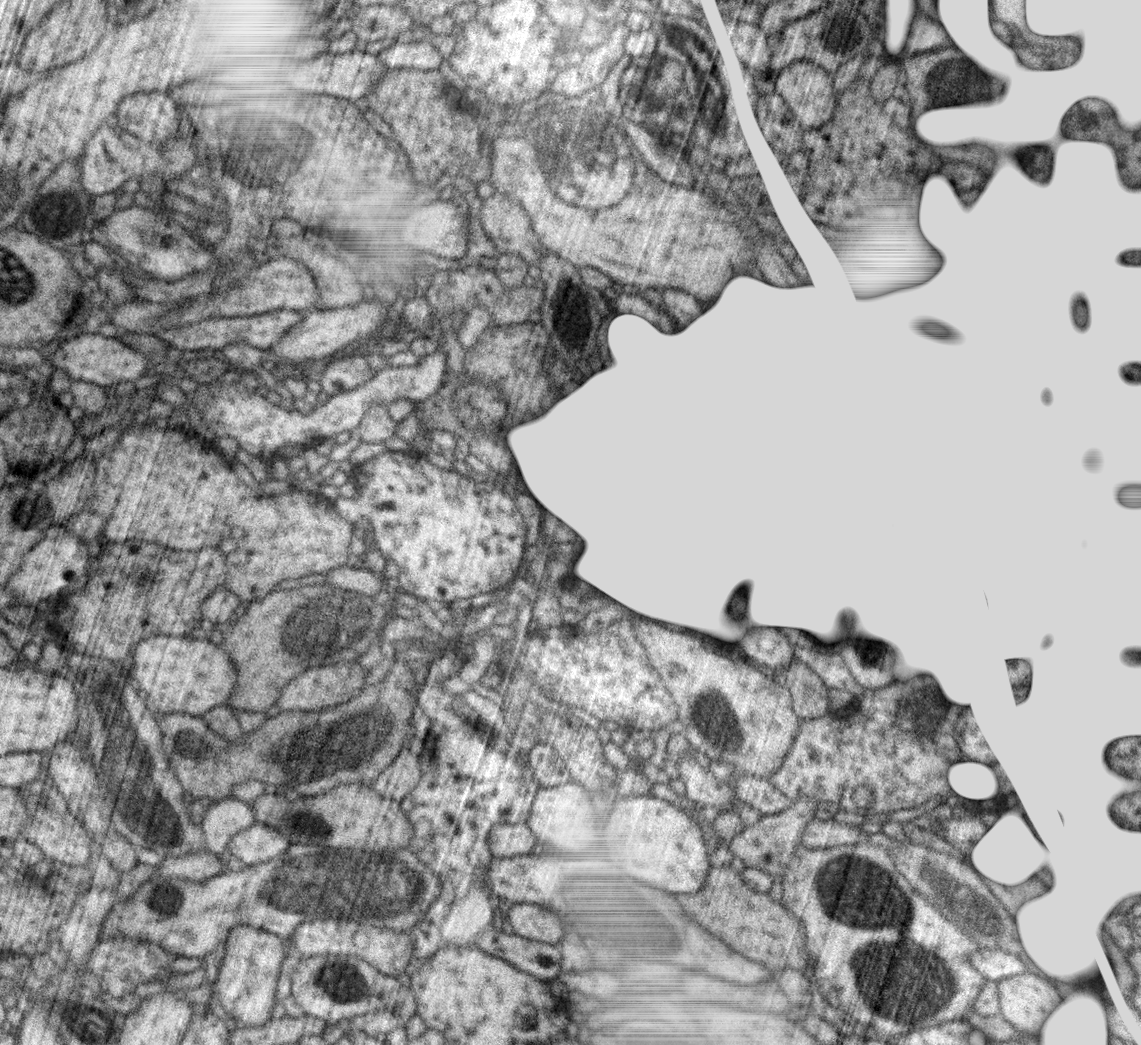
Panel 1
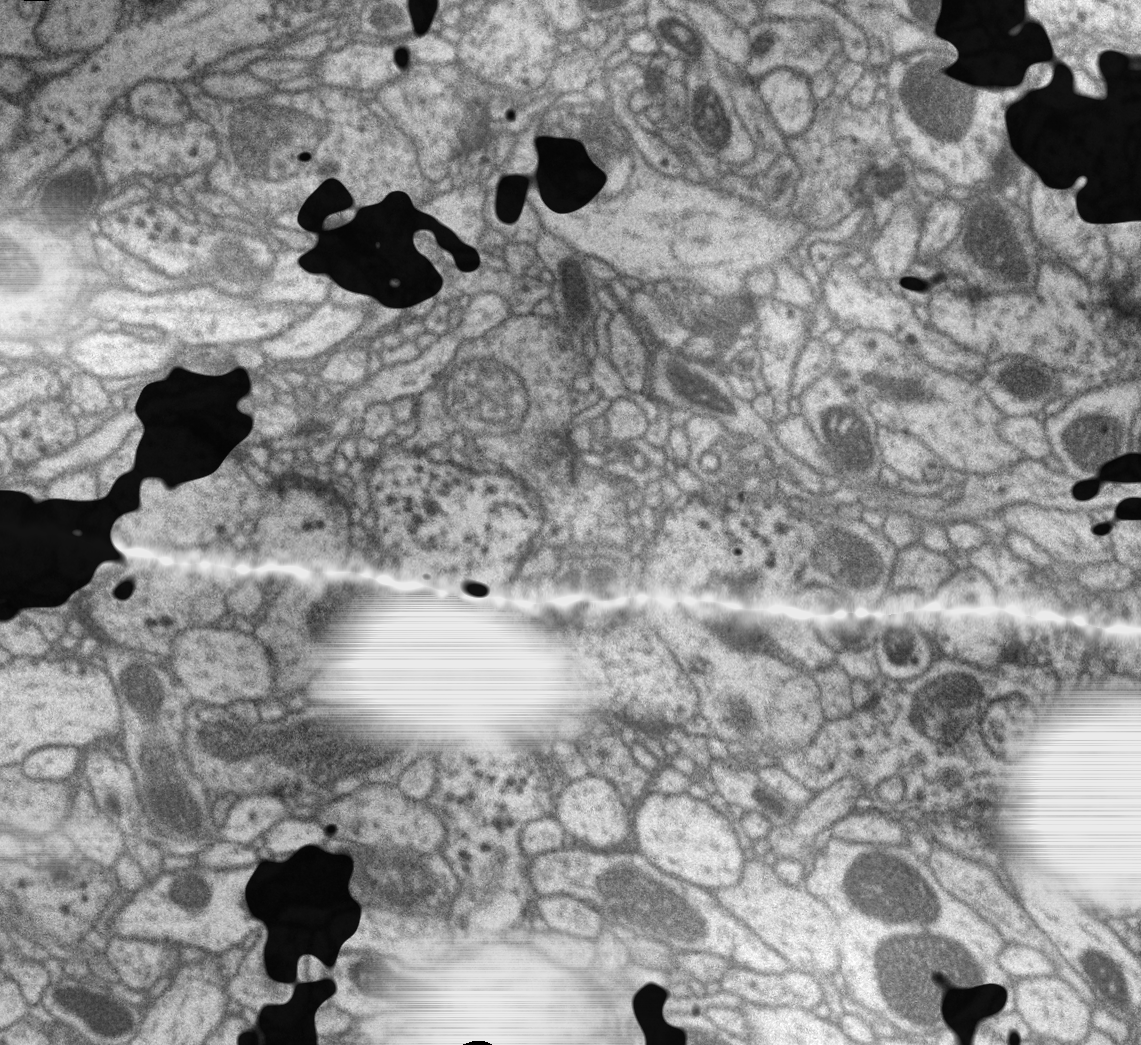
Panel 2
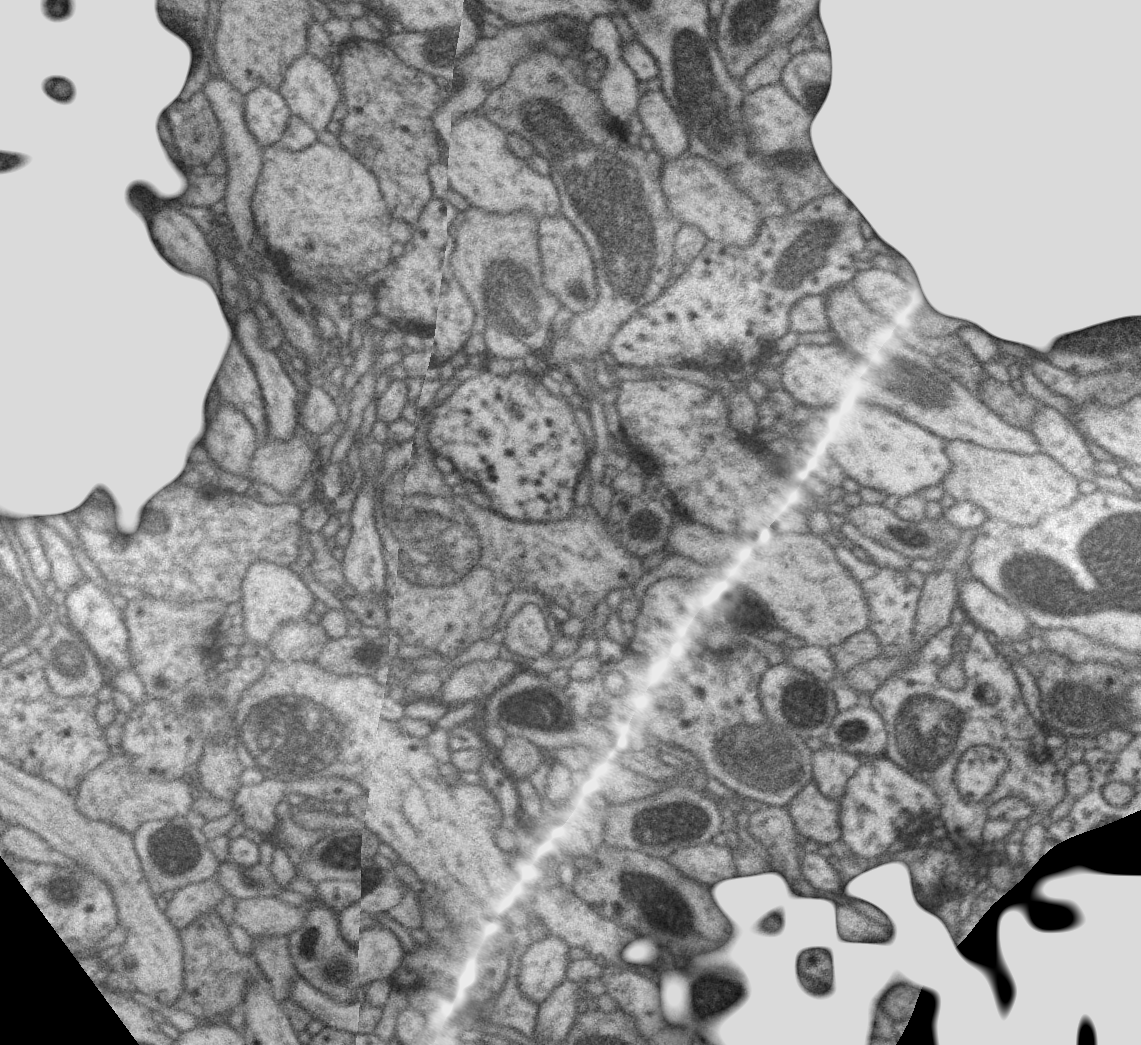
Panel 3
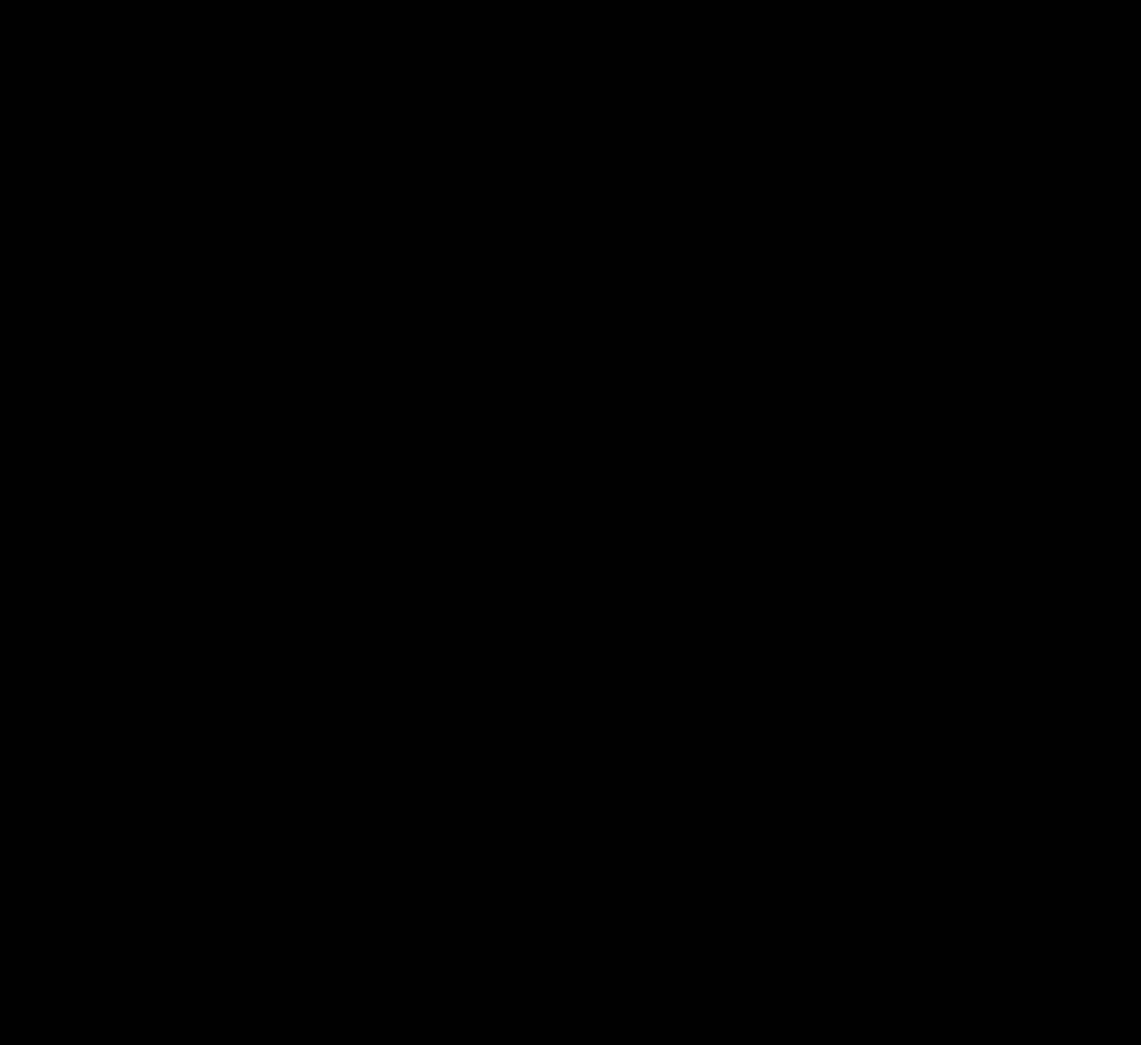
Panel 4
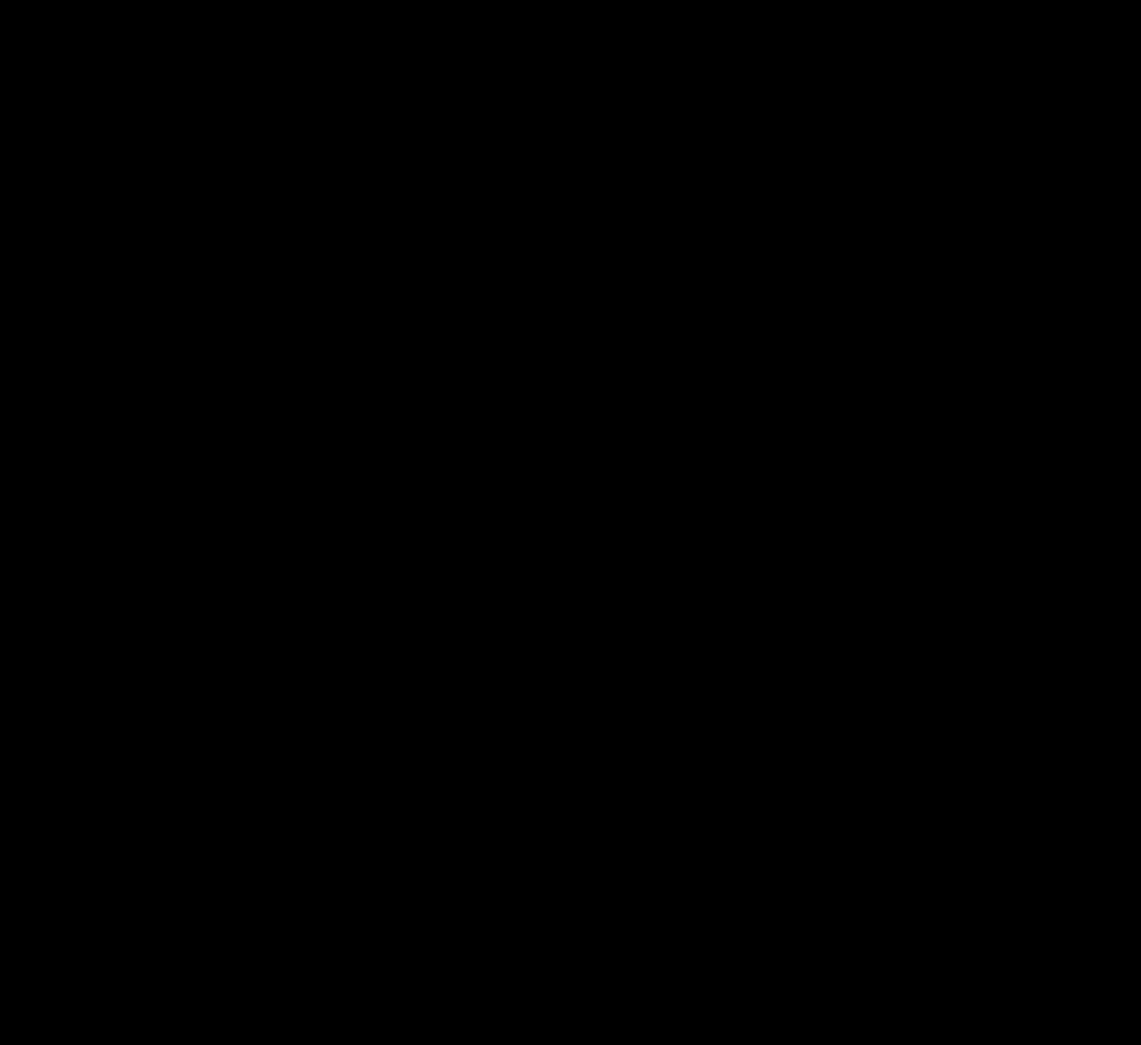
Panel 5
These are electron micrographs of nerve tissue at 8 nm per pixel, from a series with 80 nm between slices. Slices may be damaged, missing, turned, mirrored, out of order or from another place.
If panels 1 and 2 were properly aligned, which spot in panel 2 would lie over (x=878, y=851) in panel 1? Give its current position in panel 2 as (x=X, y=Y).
(x=901, y=846)

